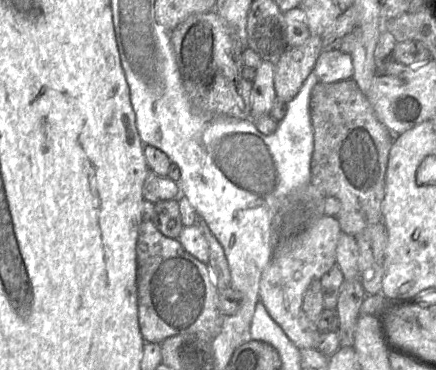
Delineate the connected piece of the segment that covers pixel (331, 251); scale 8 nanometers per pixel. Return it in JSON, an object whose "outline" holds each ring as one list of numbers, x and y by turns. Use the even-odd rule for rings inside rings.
{"outline":[[322,216,291,242,289,249,278,249,264,269,259,300,269,315,282,327,298,349,317,349,319,330,302,309,303,297,308,286,320,279,336,265,336,249,341,234,336,217]]}

